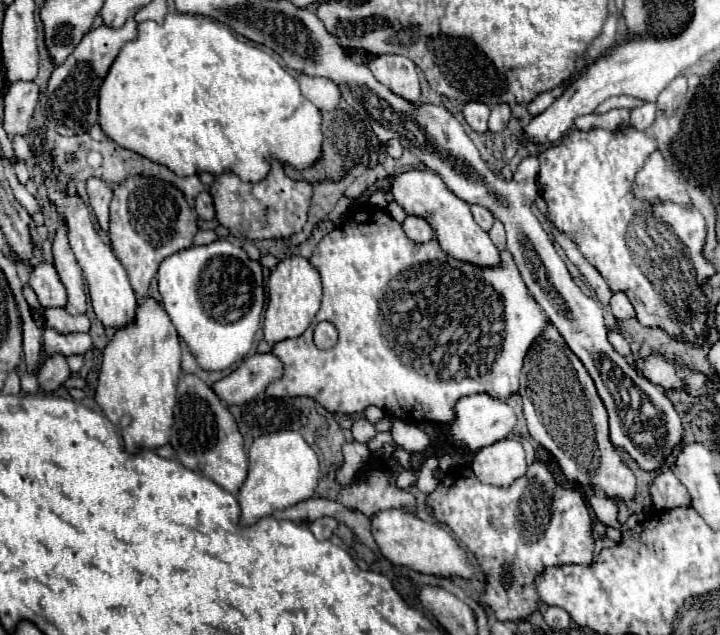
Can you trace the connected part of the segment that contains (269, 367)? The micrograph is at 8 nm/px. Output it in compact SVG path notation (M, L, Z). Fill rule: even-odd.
M254 354L226 378L212 384L216 396L226 404L244 404L254 400L264 388L282 376L282 362L274 354Z

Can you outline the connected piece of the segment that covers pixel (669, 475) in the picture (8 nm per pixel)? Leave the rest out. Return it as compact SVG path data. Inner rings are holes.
M672 468L660 470L654 480L650 482L650 496L654 508L690 508L690 494L686 492L684 484L676 478Z

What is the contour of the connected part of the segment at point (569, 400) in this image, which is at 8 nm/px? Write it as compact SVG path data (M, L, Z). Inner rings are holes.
M550 322L526 352L520 374L520 396L530 436L552 454L570 482L582 488L598 488L618 502L634 500L636 476L622 462L620 450L610 442L608 412L596 392L594 380Z

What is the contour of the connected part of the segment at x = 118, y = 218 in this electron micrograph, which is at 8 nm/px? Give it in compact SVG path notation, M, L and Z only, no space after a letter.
M128 178L114 188L114 200L110 204L110 244L116 258L128 272L132 290L138 296L148 294L150 282L160 262L184 248L192 246L196 234L196 214L188 206L184 194L158 178Z

